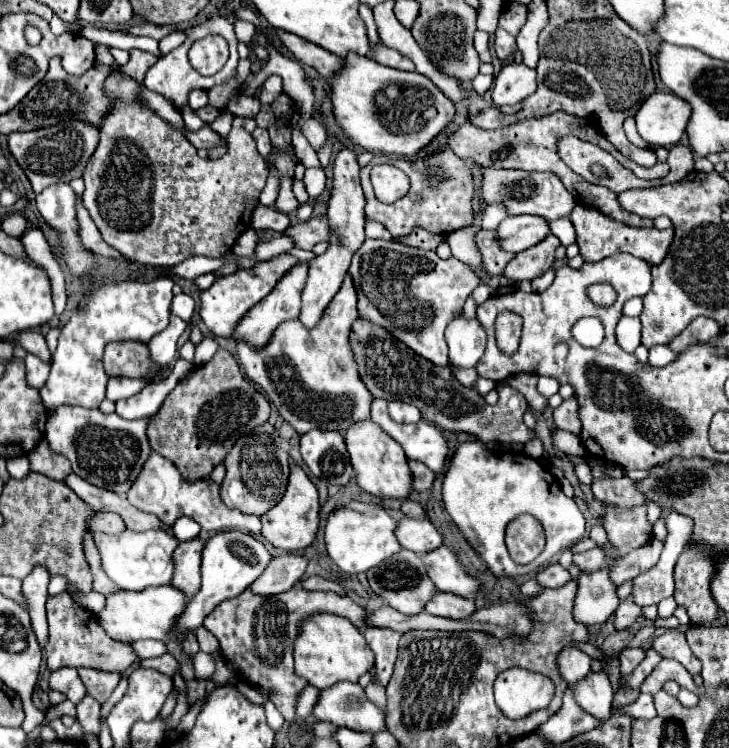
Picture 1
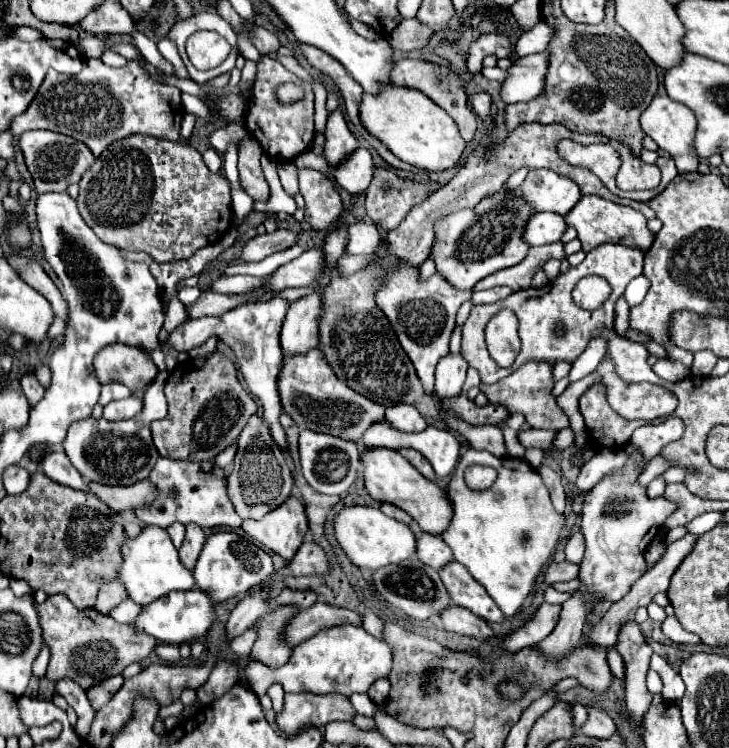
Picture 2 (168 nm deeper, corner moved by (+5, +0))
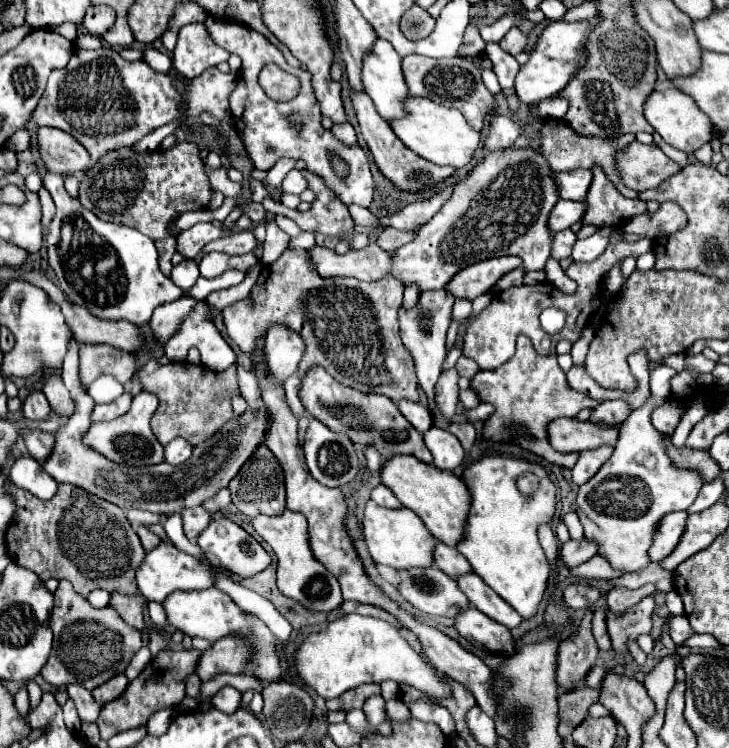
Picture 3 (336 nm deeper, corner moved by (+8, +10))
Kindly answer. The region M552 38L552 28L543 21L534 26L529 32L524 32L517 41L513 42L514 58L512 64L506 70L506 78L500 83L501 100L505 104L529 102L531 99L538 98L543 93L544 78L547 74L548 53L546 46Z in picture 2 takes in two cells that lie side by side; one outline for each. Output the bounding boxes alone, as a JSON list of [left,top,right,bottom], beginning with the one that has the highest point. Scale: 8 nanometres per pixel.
[[513,21,552,57],[500,52,548,104]]

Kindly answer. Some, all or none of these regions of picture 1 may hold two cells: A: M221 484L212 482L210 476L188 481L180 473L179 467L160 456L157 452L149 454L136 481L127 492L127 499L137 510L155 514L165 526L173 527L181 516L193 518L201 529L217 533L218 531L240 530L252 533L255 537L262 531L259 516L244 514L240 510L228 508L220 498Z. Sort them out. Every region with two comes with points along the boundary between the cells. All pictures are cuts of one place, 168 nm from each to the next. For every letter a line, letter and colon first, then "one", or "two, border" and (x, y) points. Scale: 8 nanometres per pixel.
A: one

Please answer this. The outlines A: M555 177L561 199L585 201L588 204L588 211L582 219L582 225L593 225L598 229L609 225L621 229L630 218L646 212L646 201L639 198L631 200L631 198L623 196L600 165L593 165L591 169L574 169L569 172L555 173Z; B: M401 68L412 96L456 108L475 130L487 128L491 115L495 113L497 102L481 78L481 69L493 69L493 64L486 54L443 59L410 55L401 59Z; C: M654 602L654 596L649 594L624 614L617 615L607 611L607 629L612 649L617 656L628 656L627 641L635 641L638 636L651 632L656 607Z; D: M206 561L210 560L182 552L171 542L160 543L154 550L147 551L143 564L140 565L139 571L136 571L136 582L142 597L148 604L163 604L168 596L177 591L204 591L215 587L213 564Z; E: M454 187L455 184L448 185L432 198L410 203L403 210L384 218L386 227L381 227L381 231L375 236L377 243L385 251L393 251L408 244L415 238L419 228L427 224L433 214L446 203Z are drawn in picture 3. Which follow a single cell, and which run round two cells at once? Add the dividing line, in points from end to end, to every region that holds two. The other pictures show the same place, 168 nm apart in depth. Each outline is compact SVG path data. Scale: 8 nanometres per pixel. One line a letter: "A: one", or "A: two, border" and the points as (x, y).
A: two, border (591, 169), (591, 184), (585, 200)
B: one
C: one
D: one
E: two, border (386, 226), (389, 225), (404, 232), (415, 234)

